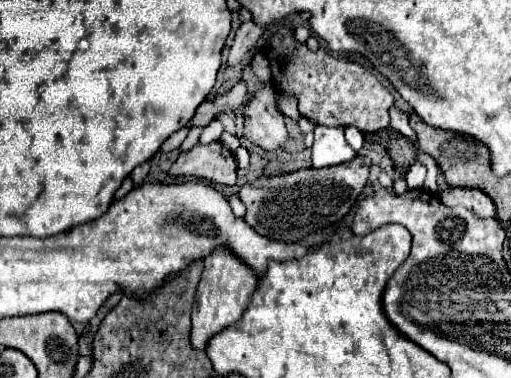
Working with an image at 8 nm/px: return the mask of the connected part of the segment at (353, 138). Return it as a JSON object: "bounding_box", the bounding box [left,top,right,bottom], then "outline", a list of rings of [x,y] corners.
{"bounding_box":[345,127,363,151],"outline":[[[347,127],[347,129],[345,129],[345,137],[347,137],[347,143],[349,143],[355,151],[361,149],[361,145],[363,145],[363,133],[361,133],[357,127]]]}

